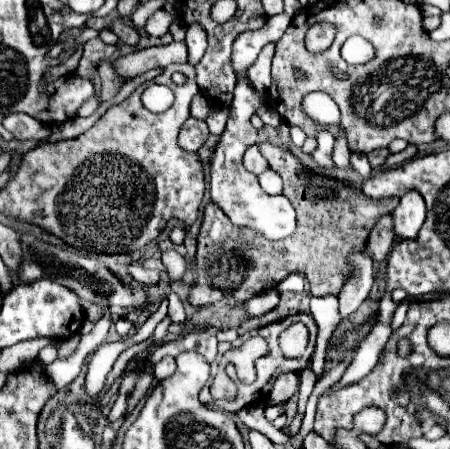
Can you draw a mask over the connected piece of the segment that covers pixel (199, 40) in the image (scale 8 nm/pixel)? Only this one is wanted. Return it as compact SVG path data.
M196 24L188 26L188 30L186 30L186 46L188 46L188 64L196 66L206 50L204 32L200 32L200 28L196 28Z

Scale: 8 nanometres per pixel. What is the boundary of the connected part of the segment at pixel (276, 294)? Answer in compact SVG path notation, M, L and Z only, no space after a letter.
M274 286L274 288L268 288L268 290L256 294L254 298L250 298L244 304L244 308L246 308L246 314L258 318L258 316L274 310L278 304L280 304L280 290L278 290L278 286Z

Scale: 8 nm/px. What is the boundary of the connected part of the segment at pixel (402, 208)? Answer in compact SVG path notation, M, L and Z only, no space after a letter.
M406 192L400 198L400 204L392 212L394 220L394 240L414 240L424 224L426 206L418 192Z

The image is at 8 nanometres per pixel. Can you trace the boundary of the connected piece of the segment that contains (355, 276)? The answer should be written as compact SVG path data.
M366 250L354 252L348 264L352 264L352 276L348 278L348 284L344 284L344 292L340 292L338 296L340 314L344 318L348 318L348 314L360 308L360 304L368 298L374 284L374 268Z

